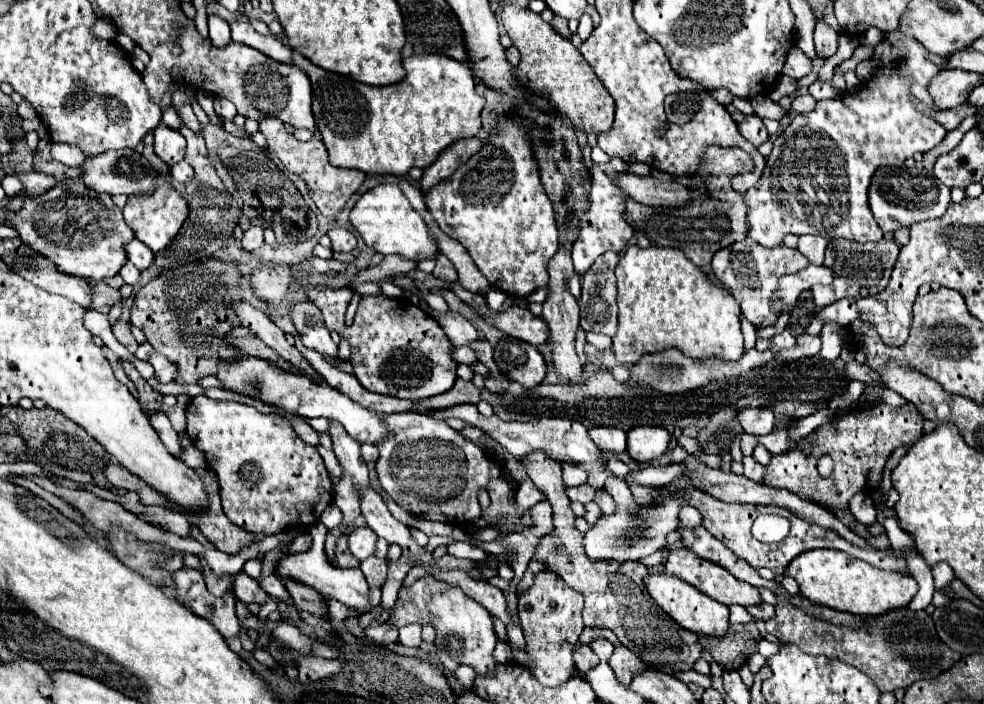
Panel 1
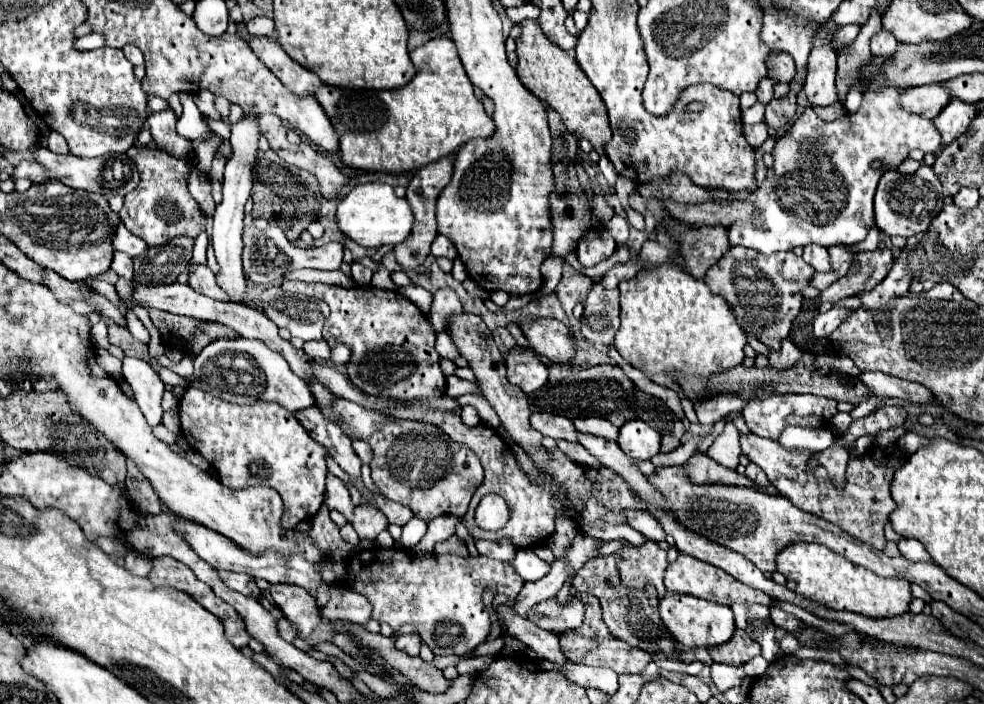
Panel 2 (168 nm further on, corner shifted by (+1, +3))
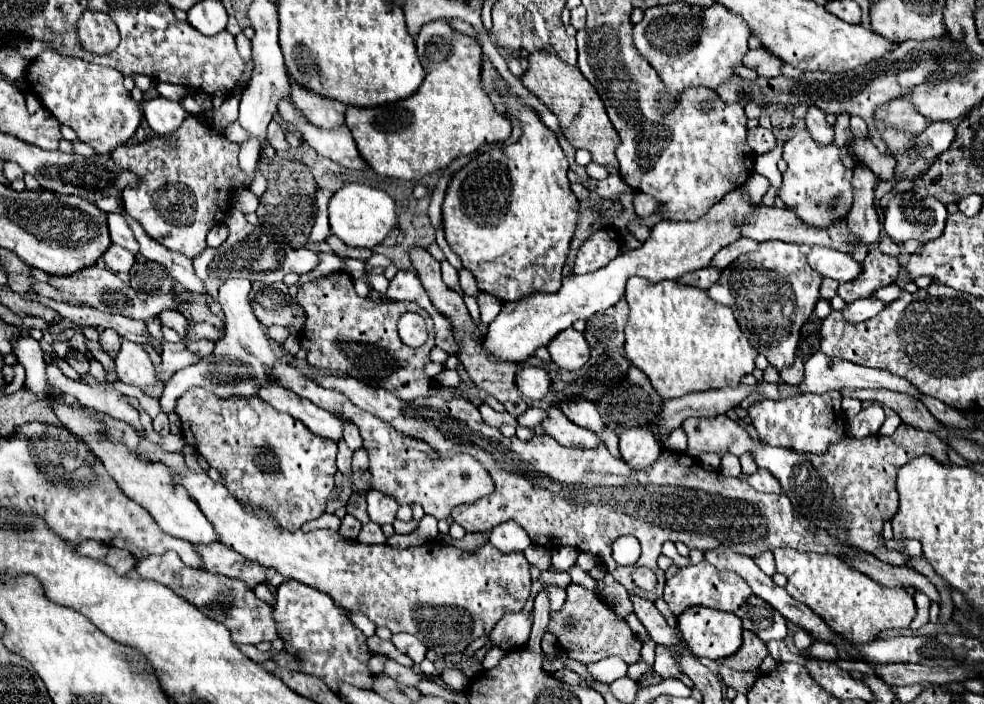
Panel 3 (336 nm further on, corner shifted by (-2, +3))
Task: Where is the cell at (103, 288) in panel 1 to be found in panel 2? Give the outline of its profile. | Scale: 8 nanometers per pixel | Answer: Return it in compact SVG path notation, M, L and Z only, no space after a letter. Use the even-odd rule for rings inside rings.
M45 271L43 275L43 285L59 299L59 303L69 305L79 315L87 315L93 311L93 305L87 303L87 295L91 293L91 289L87 289L81 281L61 279L55 271Z

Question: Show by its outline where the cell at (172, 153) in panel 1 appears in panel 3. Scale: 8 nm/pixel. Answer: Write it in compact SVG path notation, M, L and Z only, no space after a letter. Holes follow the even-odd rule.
M164 97L144 101L142 107L150 129L160 137L166 137L178 131L184 119L188 117L188 111L178 101L170 101Z

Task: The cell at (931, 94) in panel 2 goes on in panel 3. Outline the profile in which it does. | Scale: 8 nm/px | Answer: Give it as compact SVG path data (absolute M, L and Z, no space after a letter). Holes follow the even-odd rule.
M898 97L898 99L892 99L884 105L880 105L876 111L874 111L874 117L878 119L884 119L886 123L890 125L896 125L896 127L902 127L910 133L920 133L928 127L928 119L924 119L924 115L920 115L916 111L916 107L912 107L912 103L908 103L908 97Z

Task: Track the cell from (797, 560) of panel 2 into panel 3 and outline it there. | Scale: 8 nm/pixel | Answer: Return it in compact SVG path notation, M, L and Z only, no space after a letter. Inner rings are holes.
M778 547L774 553L776 571L786 575L786 591L800 603L808 605L816 615L820 615L828 627L848 641L864 643L872 641L884 629L908 627L916 615L916 605L912 595L902 587L884 587L852 567L844 567L836 555L820 555L810 551L796 551L788 547Z

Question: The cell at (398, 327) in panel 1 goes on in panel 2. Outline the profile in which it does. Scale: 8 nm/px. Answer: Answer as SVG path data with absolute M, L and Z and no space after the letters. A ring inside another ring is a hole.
M283 281L281 287L287 293L313 295L331 307L331 315L323 327L323 339L329 347L343 343L351 349L351 359L345 365L347 375L363 393L397 401L431 399L445 393L447 383L435 351L435 331L425 315L409 299L401 297L401 293L375 287L343 289L303 281Z

